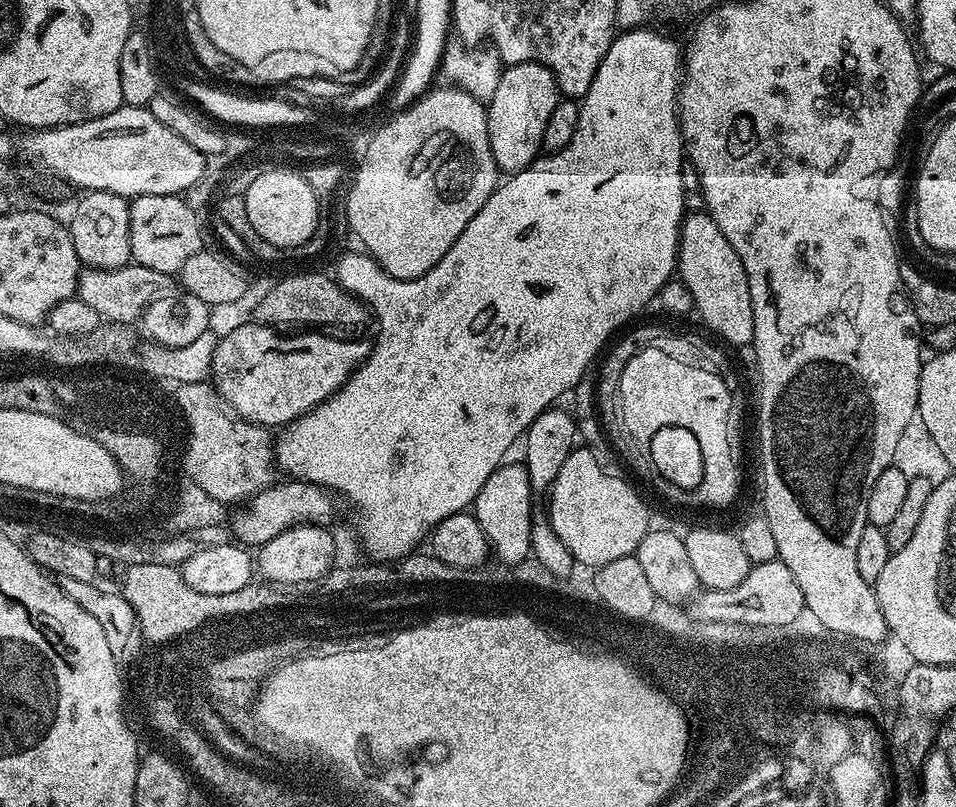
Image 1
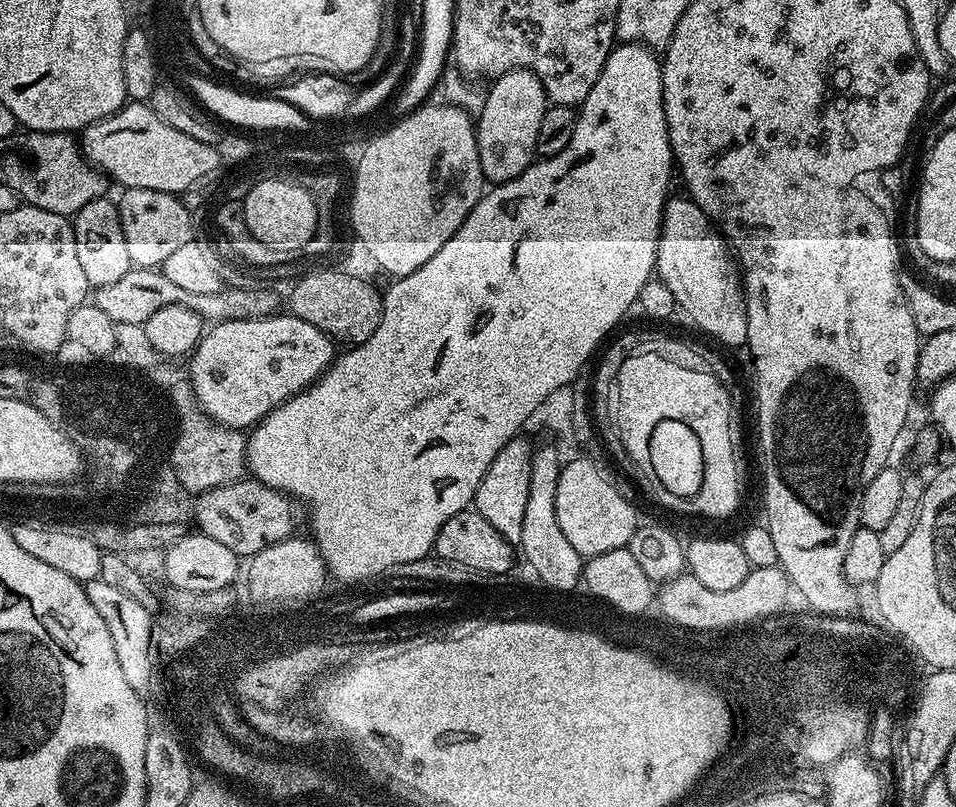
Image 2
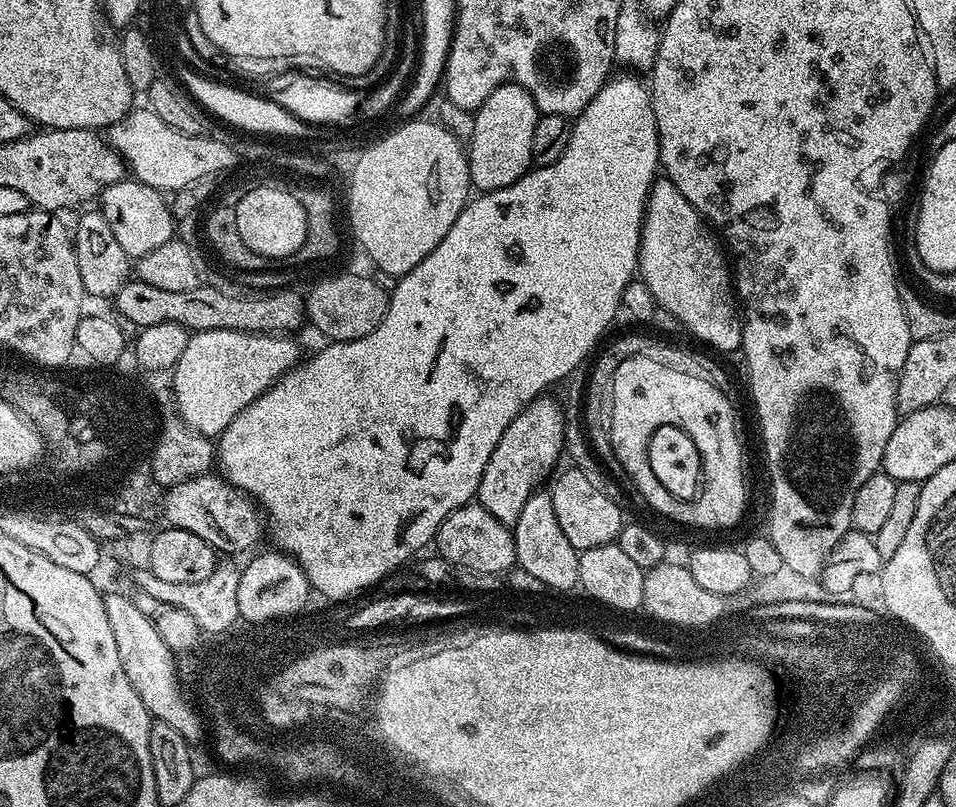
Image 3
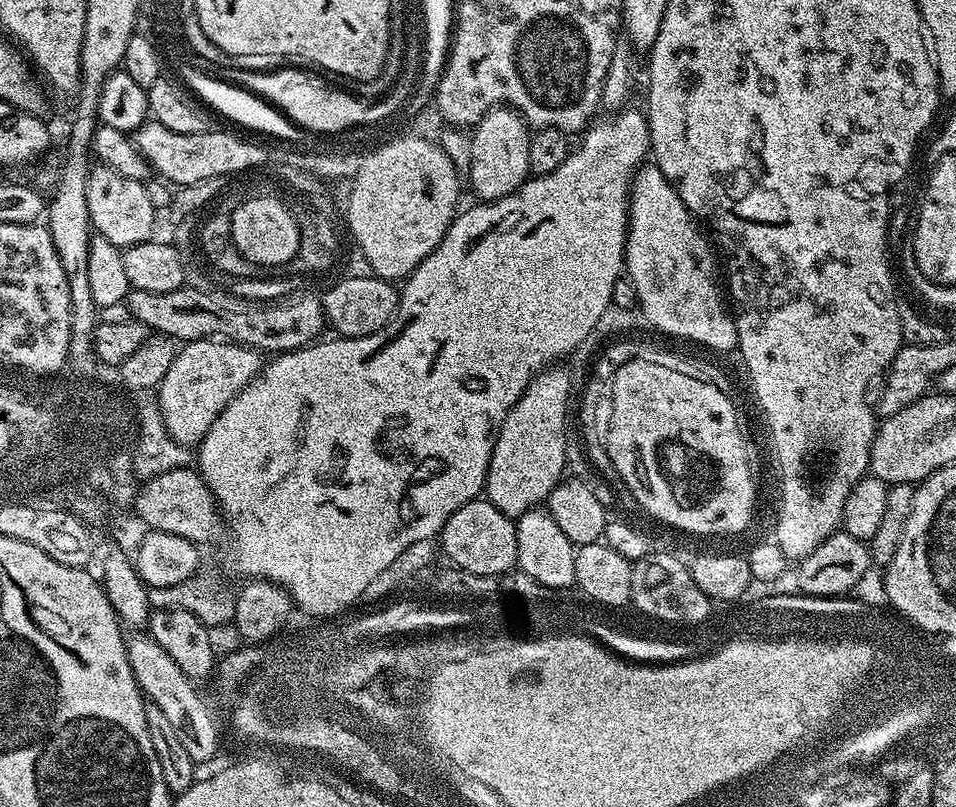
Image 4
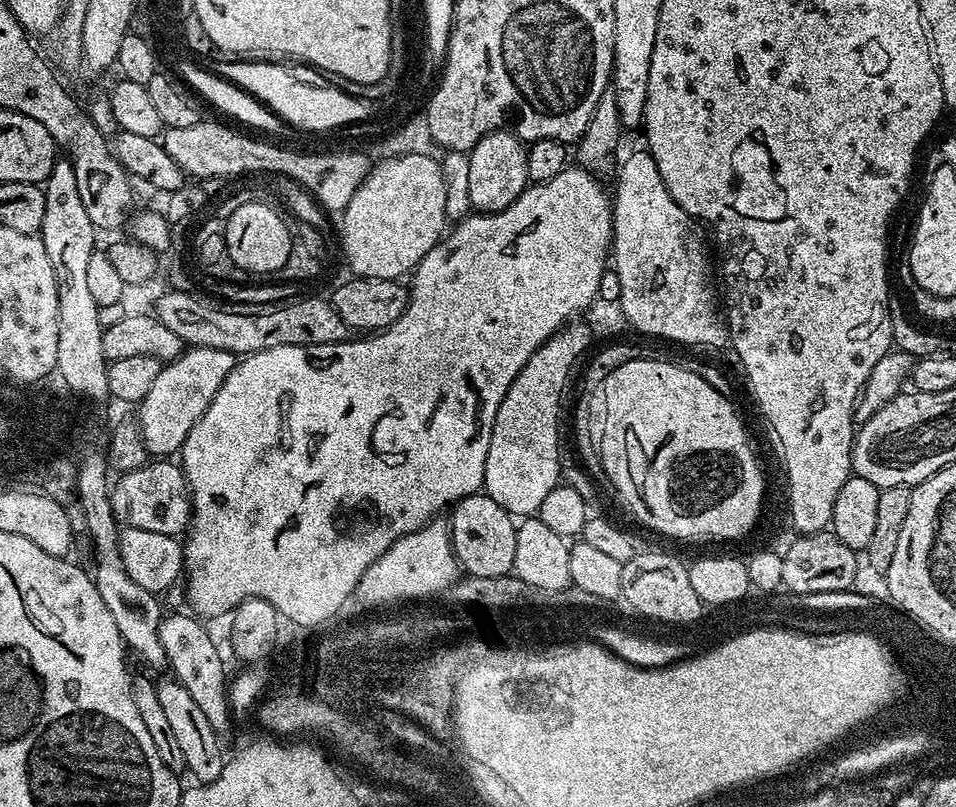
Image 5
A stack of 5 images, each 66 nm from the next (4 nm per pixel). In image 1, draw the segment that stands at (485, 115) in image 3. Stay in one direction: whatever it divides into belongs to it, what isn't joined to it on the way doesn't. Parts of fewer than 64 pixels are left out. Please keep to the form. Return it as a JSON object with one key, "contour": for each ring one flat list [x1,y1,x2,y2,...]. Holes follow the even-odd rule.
{"contour":[[534,62,510,64,503,69,494,96,486,101,488,113,488,137,490,138,490,154,494,154,494,162,501,173,515,174,526,170,541,155,542,133,546,130,546,118,550,118,554,106,562,98,556,87,556,76,546,66]]}

